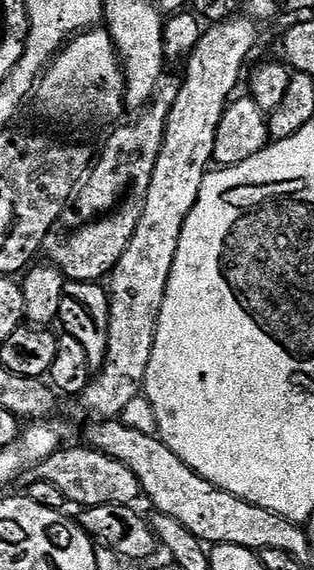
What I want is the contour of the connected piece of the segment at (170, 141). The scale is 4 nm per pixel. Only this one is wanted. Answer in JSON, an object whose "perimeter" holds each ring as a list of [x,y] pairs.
{"perimeter":[[[234,17],[224,19],[221,23],[206,26],[202,30],[195,49],[184,60],[185,80],[180,80],[175,97],[175,105],[169,114],[165,126],[165,136],[159,157],[155,161],[155,173],[151,177],[151,185],[145,194],[143,213],[139,217],[139,225],[131,237],[131,245],[127,245],[127,253],[119,257],[119,265],[115,265],[112,275],[107,279],[109,293],[109,312],[111,325],[109,326],[109,352],[105,364],[87,385],[87,389],[79,396],[87,410],[98,420],[115,419],[121,417],[127,405],[142,394],[147,369],[151,365],[151,353],[155,345],[155,333],[159,313],[163,309],[163,297],[167,293],[167,281],[171,277],[171,269],[175,265],[175,253],[179,249],[179,237],[183,233],[183,225],[195,209],[195,201],[199,197],[199,189],[203,185],[206,175],[213,163],[215,149],[215,133],[219,129],[219,121],[223,117],[225,108],[234,98],[233,90],[241,79],[241,70],[257,43],[257,27],[249,19]]]}

